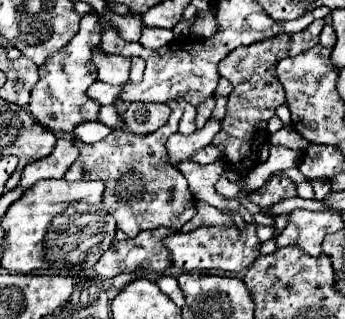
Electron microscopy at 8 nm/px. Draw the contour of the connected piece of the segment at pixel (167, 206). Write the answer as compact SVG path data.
M181 106L173 108L169 124L153 134L129 134L123 130L113 130L101 142L83 144L73 140L81 148L73 166L65 172L65 180L101 180L105 182L103 208L117 220L117 228L129 238L135 238L143 230L155 230L161 226L181 230L195 216L195 198L185 188L185 176L169 162L165 152L165 142L177 132L181 118Z

